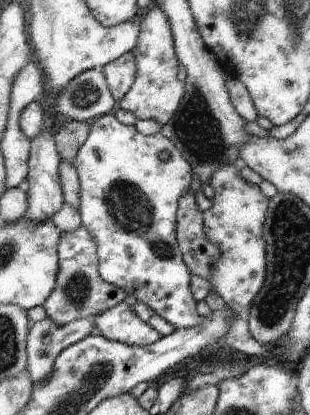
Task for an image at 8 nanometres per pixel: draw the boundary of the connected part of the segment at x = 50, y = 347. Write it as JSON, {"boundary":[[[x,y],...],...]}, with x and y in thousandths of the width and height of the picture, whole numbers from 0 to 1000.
{"boundary":[[[158,764],[110,769],[84,824],[84,901],[103,925],[148,920],[197,848],[306,805],[310,795],[297,764],[242,771],[213,786],[187,786]]]}

